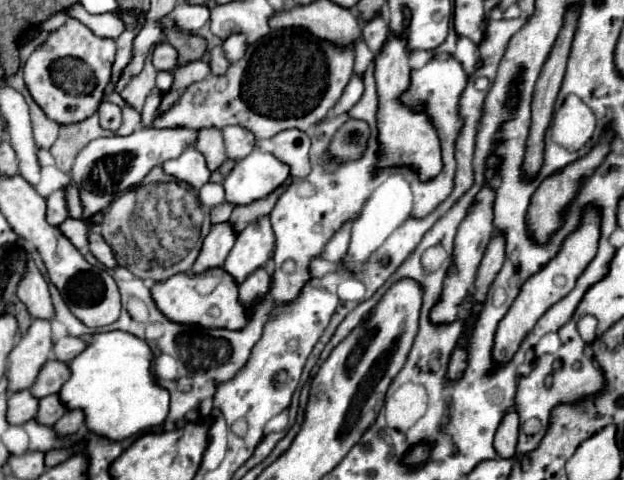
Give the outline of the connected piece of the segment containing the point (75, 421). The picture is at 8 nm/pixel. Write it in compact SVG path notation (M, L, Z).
M69 410L57 420L53 430L59 438L65 438L65 436L75 434L81 428L81 424L83 424L83 412L81 410Z

